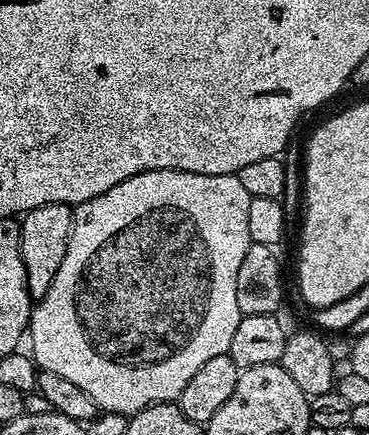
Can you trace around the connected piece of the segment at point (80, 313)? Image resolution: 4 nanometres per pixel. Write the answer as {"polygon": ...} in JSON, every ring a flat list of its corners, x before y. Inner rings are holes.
{"polygon":[[144,171,138,175,127,177,127,181,119,181,119,185,111,185,111,189,107,189,107,193,99,193,99,197,91,197,91,201,76,204,73,207,73,228,67,241,67,253,63,257,63,265,59,265,59,273,55,273,55,277,51,281,51,287,47,289,45,296,36,300,33,313,29,317,27,343,33,346,33,351,31,350,33,362,37,364,40,370,59,373,59,377,64,377,66,381,72,381,74,385,79,385,79,389,83,389,83,393,87,393,87,397,91,397,91,401,95,401,95,405,102,412,114,411,128,417,145,407,150,407,153,403,180,400,187,381,191,381,191,377,195,377,196,371,206,361,211,361,211,357,229,354,231,336,235,334,235,328,238,327,242,317,239,301,235,301,235,277,239,277,239,265,243,265,243,257,247,253,250,244,249,234,247,233,247,209,251,209,252,200,253,198,247,193,247,189,243,189,243,185,238,181,236,175,204,175,203,173,187,173,186,171]]}

